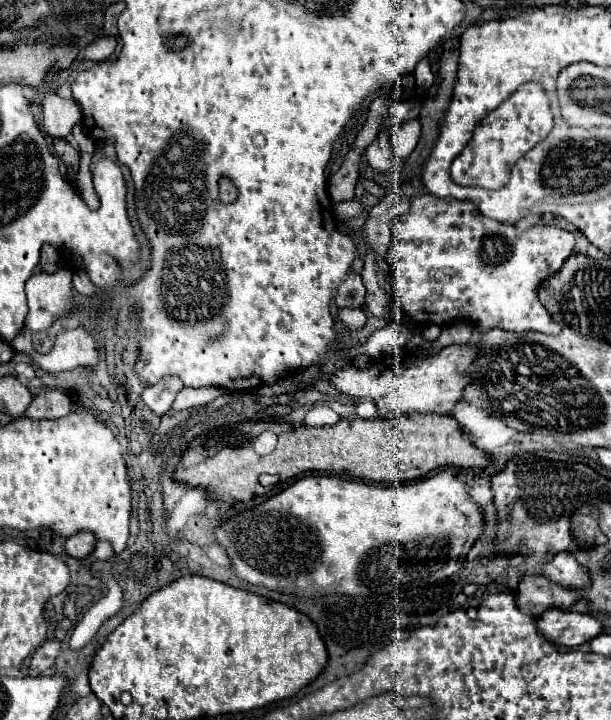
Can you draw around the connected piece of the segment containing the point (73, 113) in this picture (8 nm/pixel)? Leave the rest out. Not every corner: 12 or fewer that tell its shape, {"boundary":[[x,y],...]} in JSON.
{"boundary":[[44,97],[44,131],[66,137],[80,121],[74,99]]}

